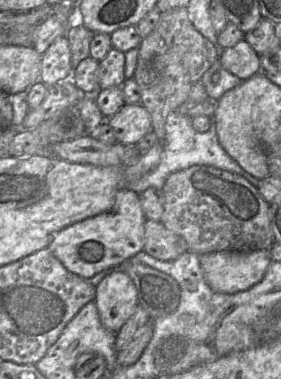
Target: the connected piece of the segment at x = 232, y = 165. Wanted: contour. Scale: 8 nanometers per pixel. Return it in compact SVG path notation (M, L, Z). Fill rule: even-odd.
M178 110L169 113L165 121L165 140L159 164L137 180L126 182L124 186L132 189L137 194L142 193L150 187L162 190L170 174L193 165L209 165L230 171L241 175L257 188L258 179L243 169L220 145L217 138L216 122L213 117L211 117L209 129L204 133L200 133L193 128L192 118L181 114Z

